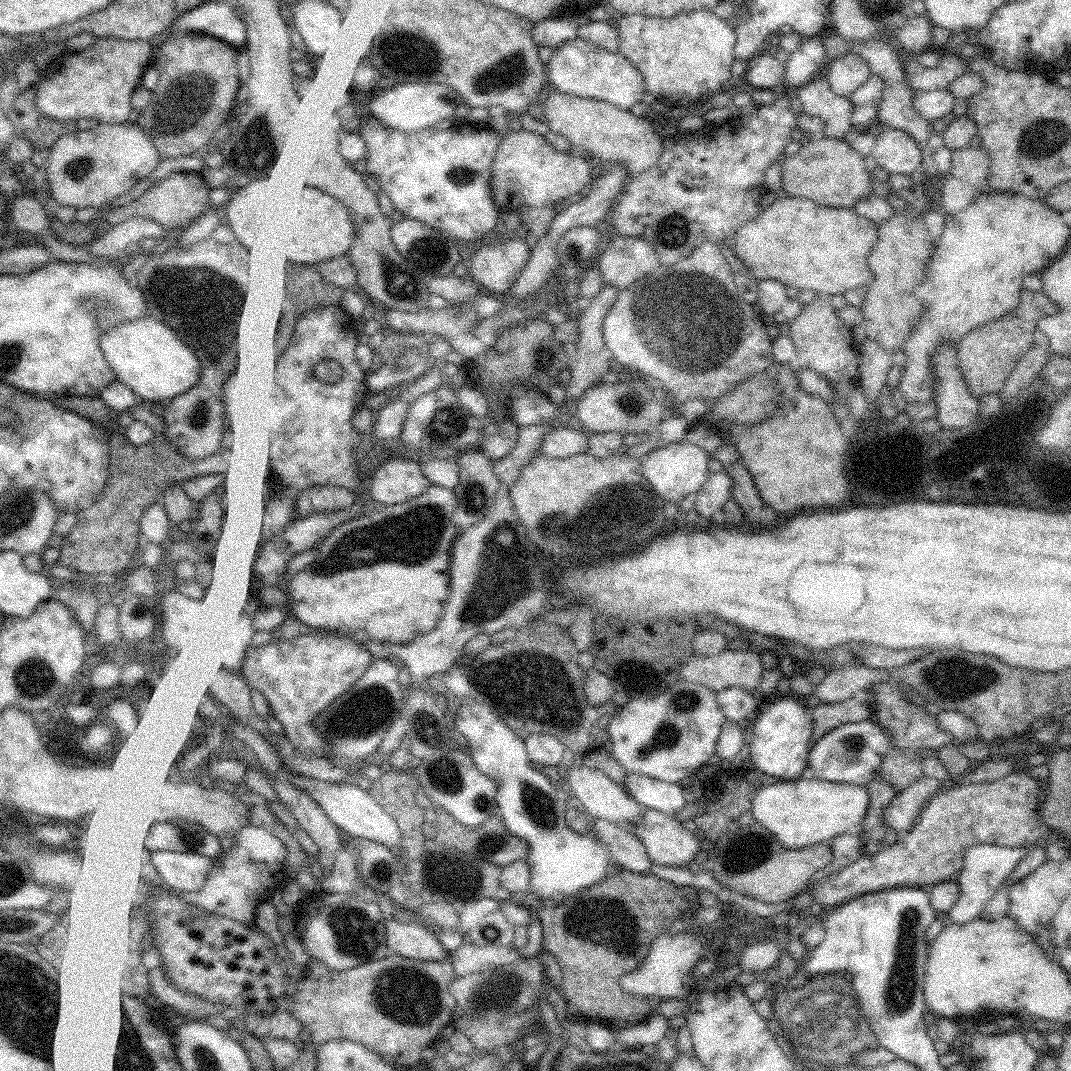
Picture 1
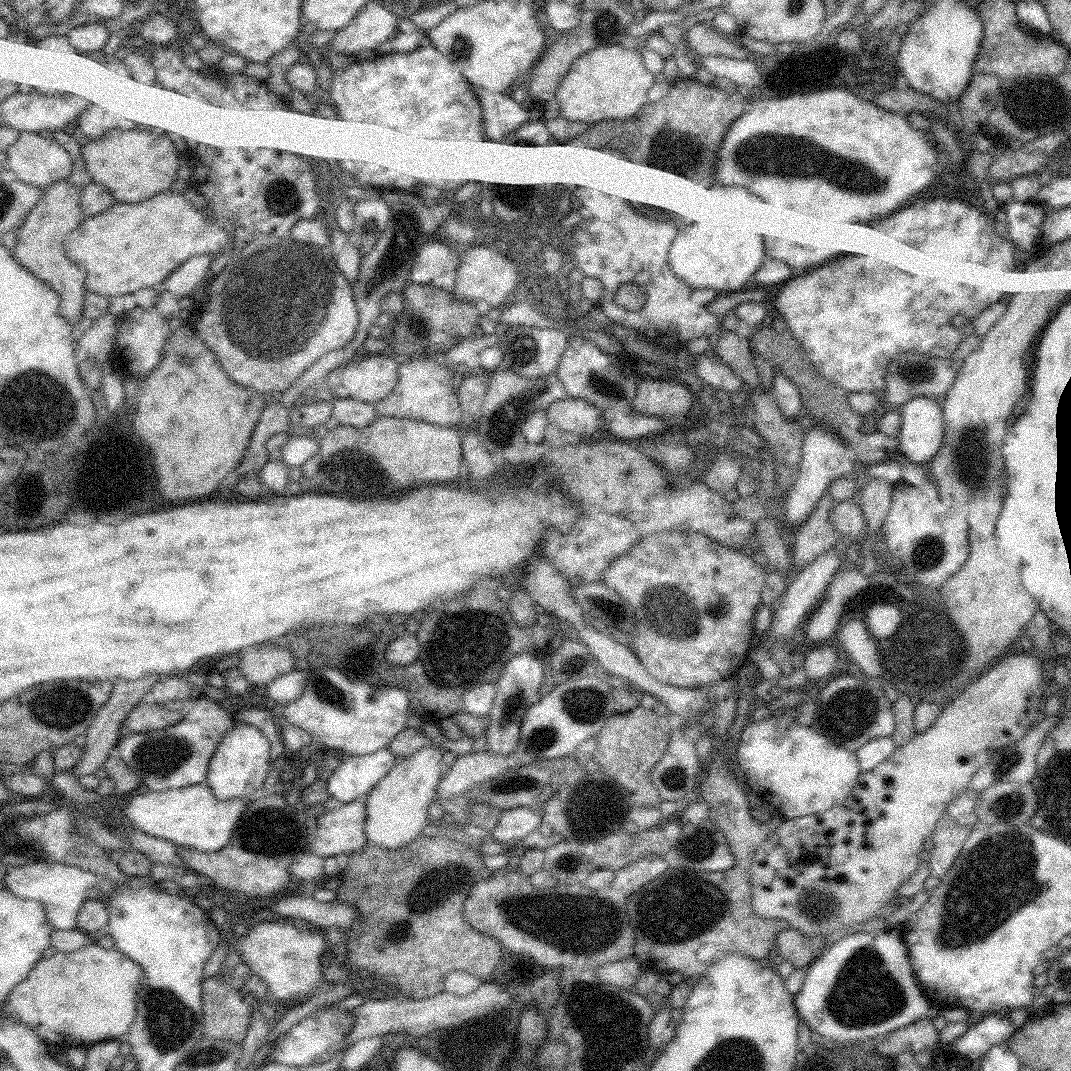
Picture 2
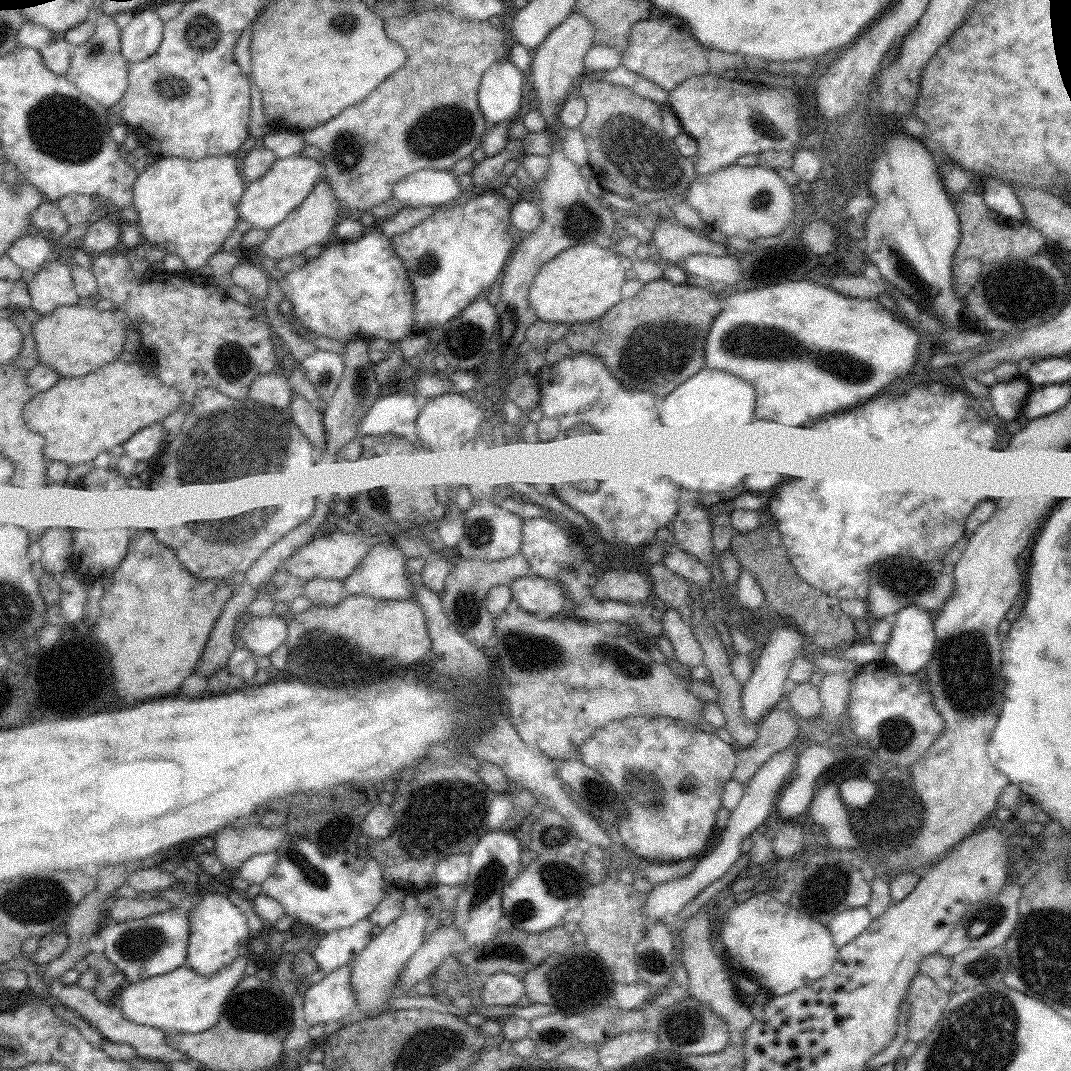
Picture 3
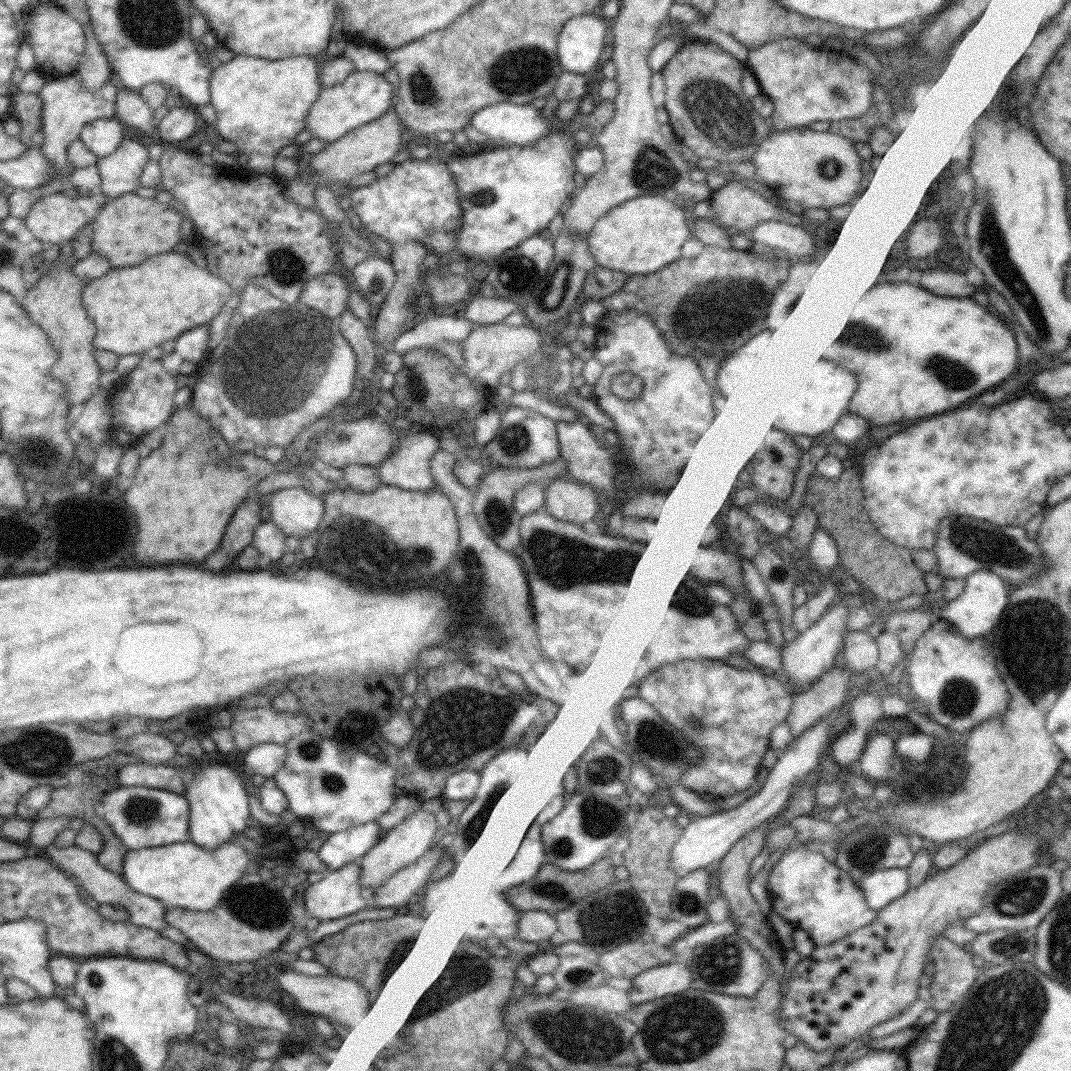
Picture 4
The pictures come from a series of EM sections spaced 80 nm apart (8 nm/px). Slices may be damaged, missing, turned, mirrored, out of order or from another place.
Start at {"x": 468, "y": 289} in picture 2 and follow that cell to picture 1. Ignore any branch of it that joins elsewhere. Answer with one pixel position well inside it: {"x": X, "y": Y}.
{"x": 446, "y": 323}

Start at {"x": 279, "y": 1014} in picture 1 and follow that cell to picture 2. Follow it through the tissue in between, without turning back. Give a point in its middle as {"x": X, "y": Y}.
{"x": 799, "y": 952}

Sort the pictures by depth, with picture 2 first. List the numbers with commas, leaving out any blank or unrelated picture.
2, 3, 4, 1

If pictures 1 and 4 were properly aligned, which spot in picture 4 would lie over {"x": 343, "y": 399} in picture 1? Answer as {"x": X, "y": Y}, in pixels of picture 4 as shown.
{"x": 617, "y": 413}

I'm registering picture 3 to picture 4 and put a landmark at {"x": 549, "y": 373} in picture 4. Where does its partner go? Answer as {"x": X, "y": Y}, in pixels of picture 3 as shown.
{"x": 506, "y": 435}

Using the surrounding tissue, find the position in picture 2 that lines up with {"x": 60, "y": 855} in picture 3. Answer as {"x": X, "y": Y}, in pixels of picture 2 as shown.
{"x": 84, "y": 661}

